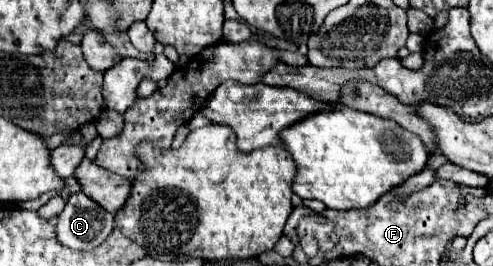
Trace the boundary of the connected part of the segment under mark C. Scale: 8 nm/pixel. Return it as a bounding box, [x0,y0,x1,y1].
[56,192,114,250]

